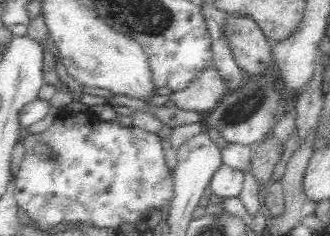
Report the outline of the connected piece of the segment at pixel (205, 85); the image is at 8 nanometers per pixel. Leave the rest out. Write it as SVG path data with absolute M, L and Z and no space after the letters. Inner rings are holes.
M215 65L202 69L188 87L180 91L172 91L169 99L174 101L180 109L192 111L209 111L214 109L222 99L222 95L228 91L224 79Z

